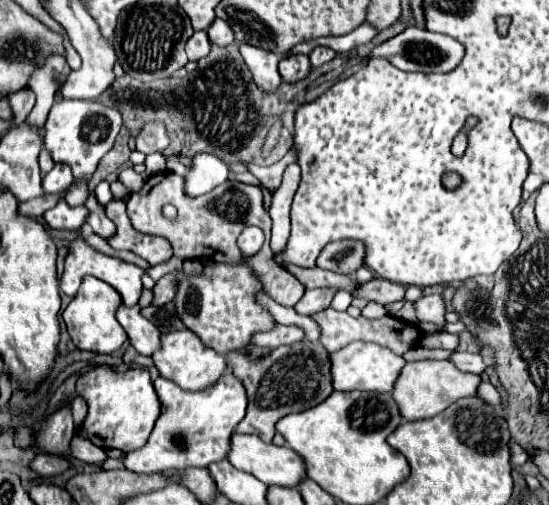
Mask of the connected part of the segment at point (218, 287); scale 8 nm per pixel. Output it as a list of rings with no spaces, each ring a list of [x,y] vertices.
[[[216,261],[214,265],[206,265],[200,275],[178,277],[174,307],[186,329],[196,333],[216,353],[226,355],[248,345],[252,335],[276,327],[274,317],[256,303],[258,293],[264,293],[264,287],[248,263],[232,265]]]

